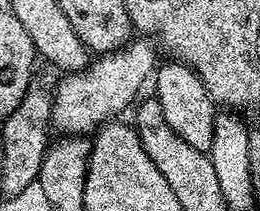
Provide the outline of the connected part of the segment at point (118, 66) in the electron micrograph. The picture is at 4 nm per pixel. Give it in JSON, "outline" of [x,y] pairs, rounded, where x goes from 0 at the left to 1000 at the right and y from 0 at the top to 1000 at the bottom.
{"outline":[[[512,180],[473,227],[377,261],[308,341],[238,355],[219,422],[200,422],[196,436],[200,602],[223,607],[250,645],[338,649],[431,555],[419,550],[431,531],[465,531],[496,507],[508,517],[546,450],[538,436],[558,374],[569,360],[577,374],[608,318],[604,265],[612,270],[608,232],[569,185]]]}

